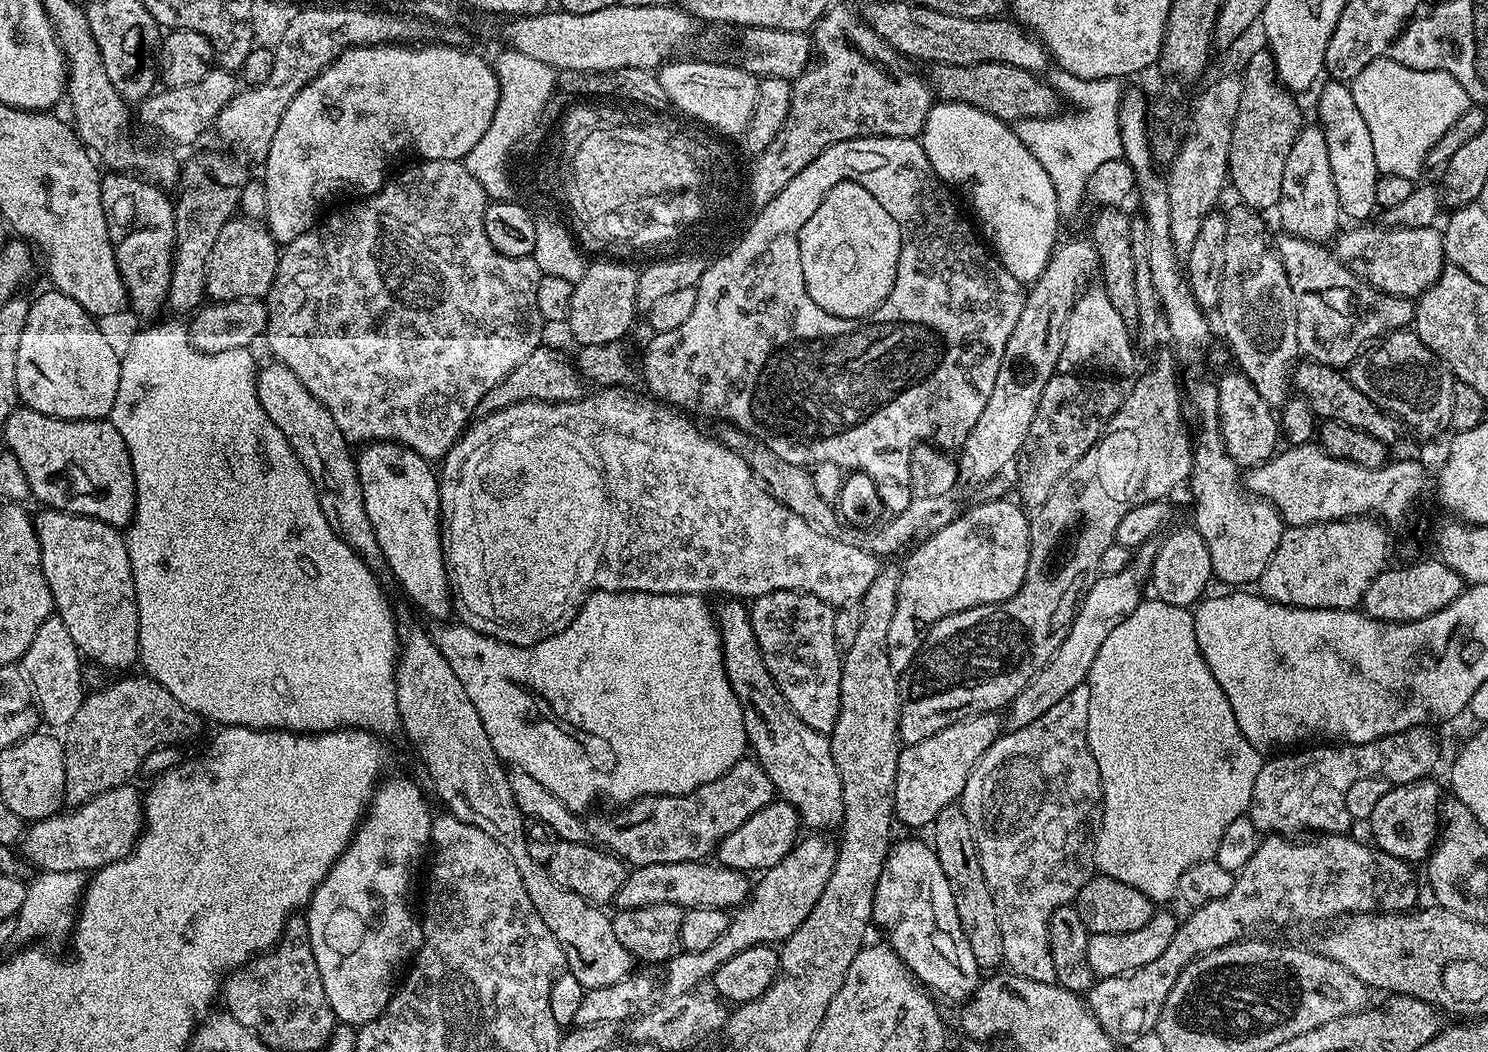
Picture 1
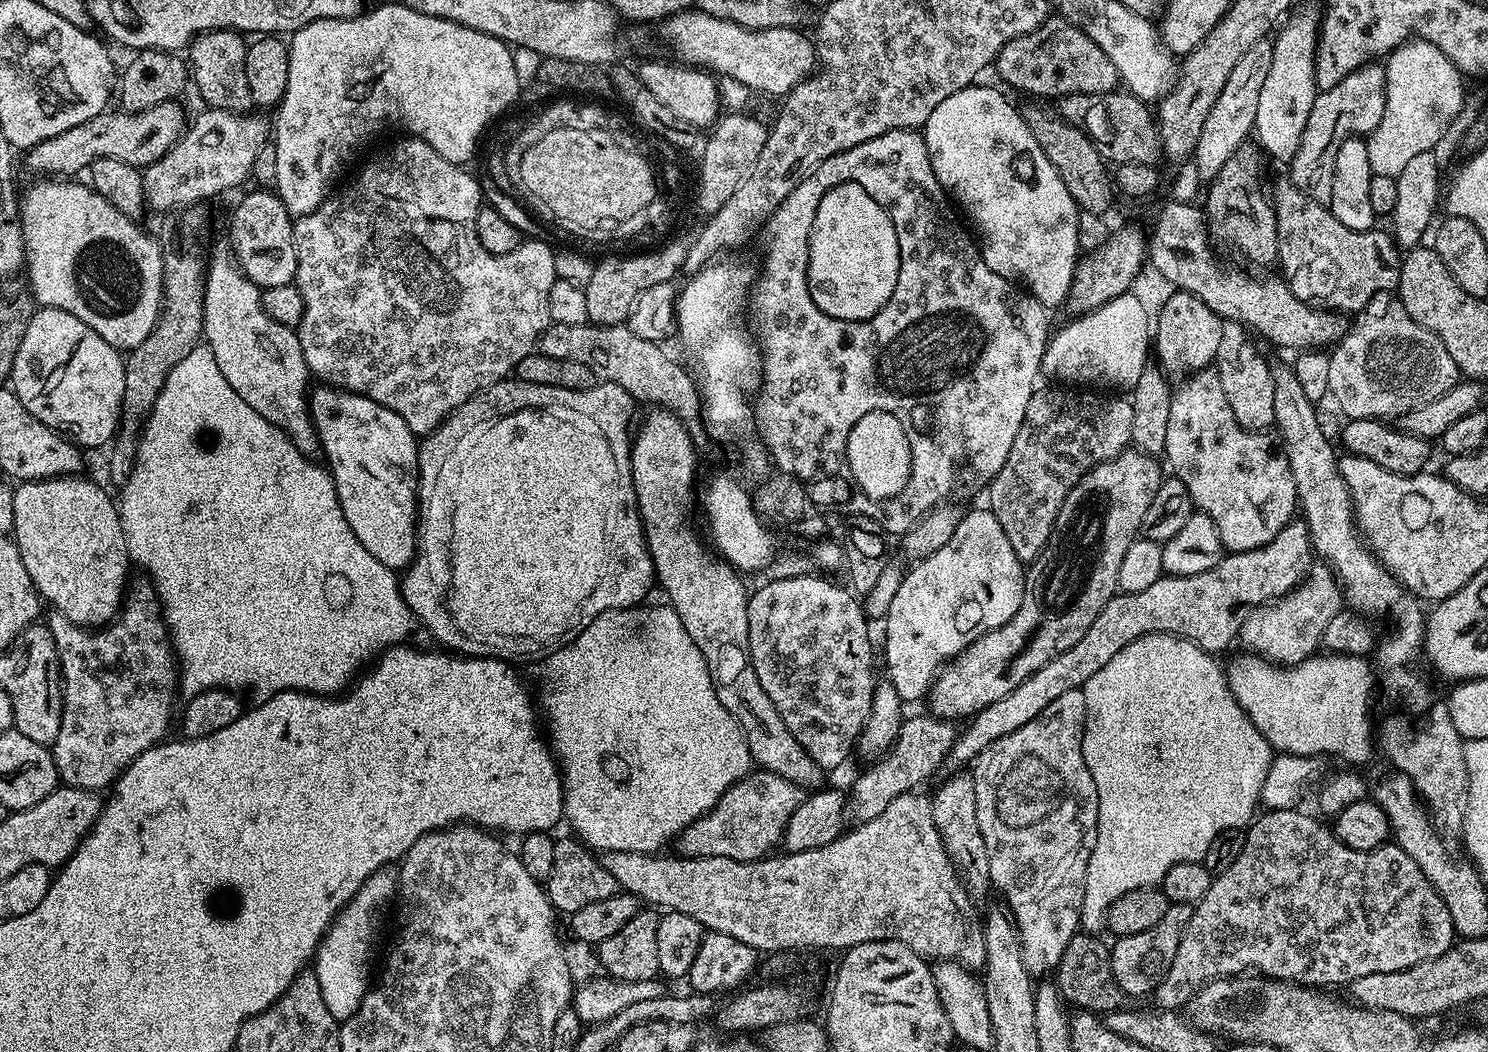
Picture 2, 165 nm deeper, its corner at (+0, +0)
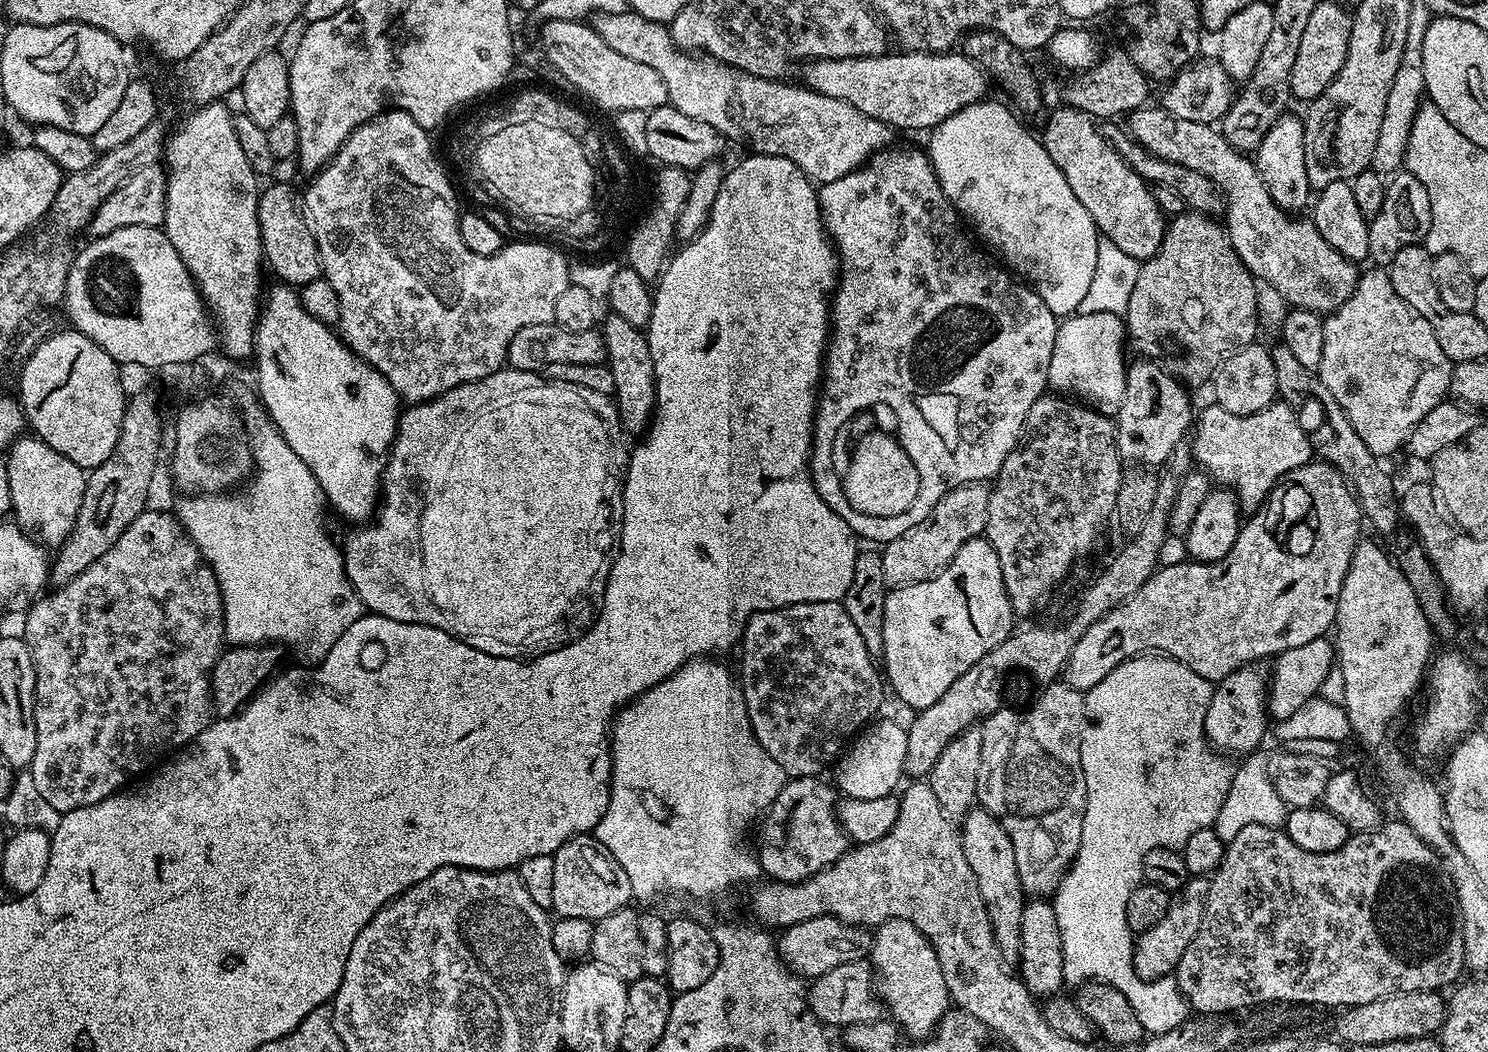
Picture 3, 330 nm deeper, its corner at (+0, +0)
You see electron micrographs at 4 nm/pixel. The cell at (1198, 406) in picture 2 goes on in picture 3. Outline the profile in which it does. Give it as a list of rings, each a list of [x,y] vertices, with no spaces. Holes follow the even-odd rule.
[[[1215,402],[1209,404],[1209,408],[1204,408],[1201,412],[1199,409],[1194,420],[1194,431],[1190,436],[1190,447],[1195,463],[1199,465],[1209,481],[1235,492],[1243,511],[1251,514],[1267,500],[1277,480],[1284,479],[1289,472],[1301,468],[1303,464],[1313,459],[1309,433],[1306,430],[1304,432],[1303,426],[1300,425],[1300,420],[1296,417],[1297,409],[1283,402],[1274,403],[1253,416],[1235,416],[1222,410]]]

